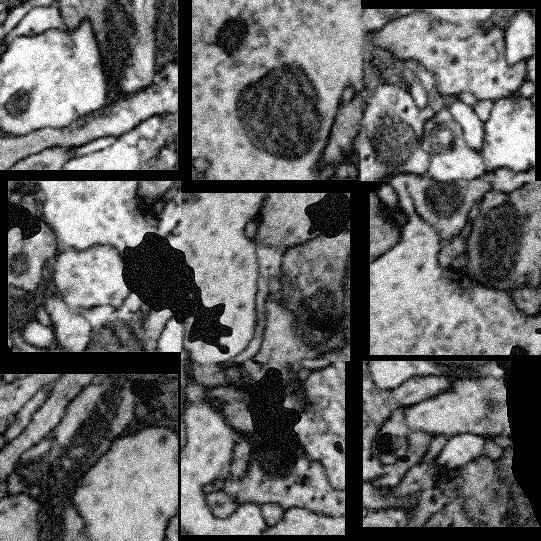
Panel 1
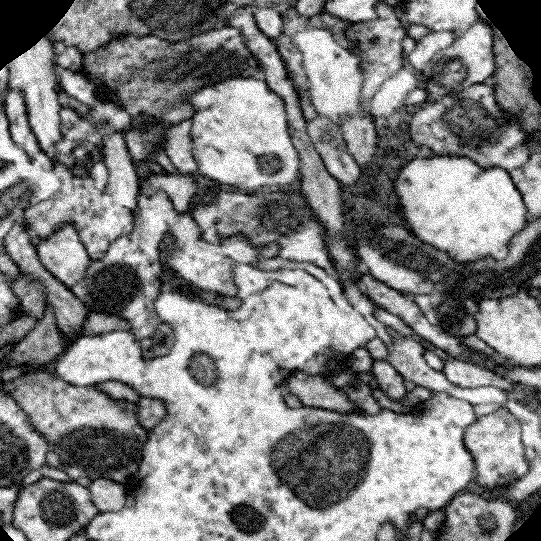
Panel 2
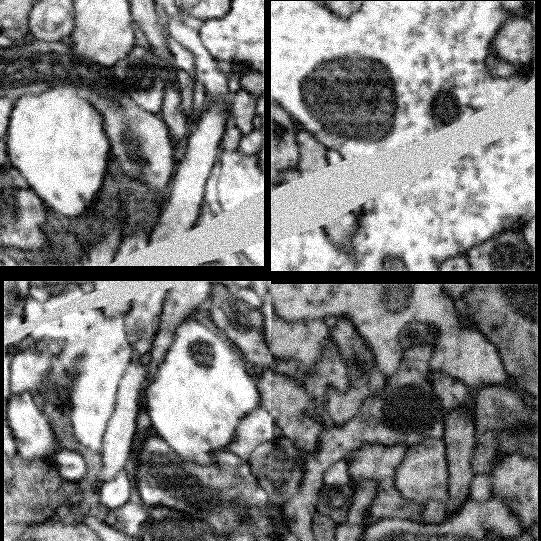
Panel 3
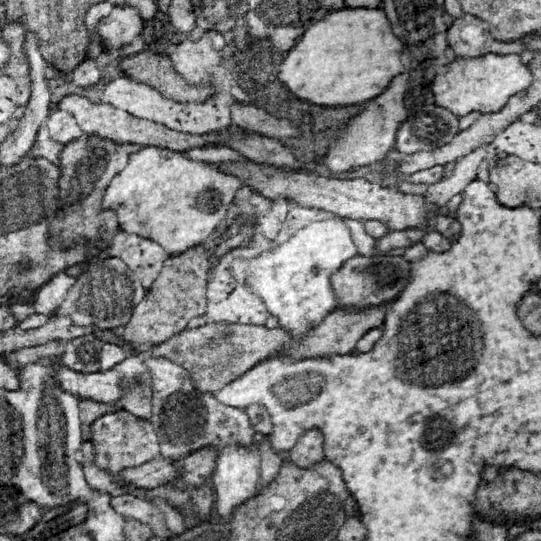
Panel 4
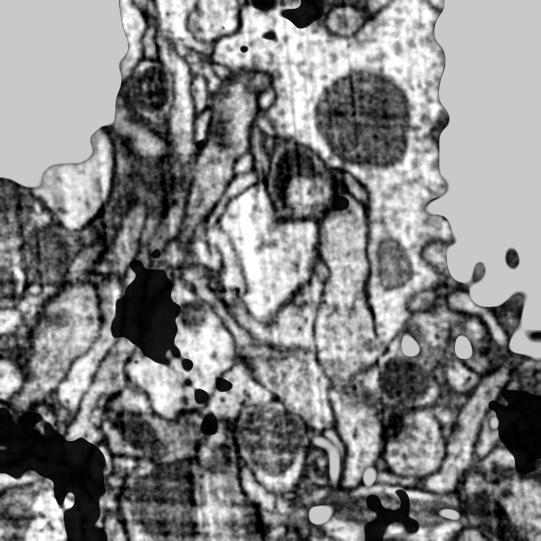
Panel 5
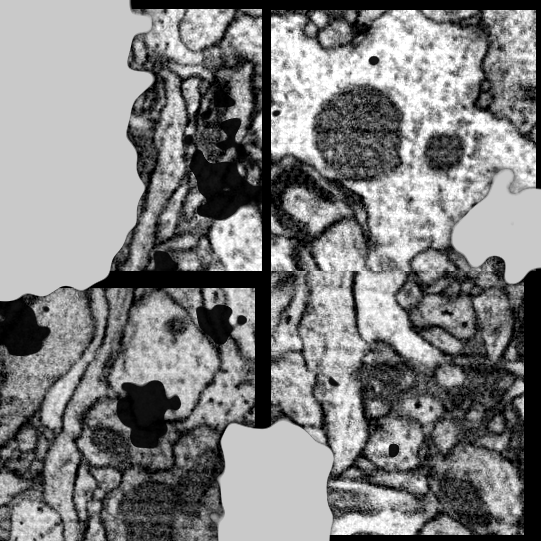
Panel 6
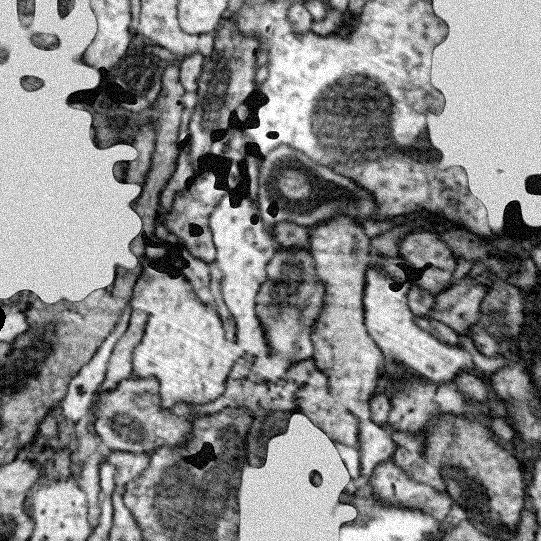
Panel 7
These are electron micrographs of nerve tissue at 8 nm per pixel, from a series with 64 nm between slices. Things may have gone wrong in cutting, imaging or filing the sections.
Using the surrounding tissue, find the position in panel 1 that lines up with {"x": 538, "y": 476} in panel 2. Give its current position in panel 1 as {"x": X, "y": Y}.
{"x": 63, "y": 316}

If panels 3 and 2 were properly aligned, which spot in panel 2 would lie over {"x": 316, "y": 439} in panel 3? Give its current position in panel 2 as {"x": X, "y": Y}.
{"x": 137, "y": 189}

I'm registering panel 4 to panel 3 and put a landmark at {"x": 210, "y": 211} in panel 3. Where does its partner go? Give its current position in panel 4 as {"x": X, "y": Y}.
{"x": 302, "y": 219}

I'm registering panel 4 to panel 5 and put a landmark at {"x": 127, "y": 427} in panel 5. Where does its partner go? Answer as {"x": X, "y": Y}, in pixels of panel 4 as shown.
{"x": 95, "y": 151}

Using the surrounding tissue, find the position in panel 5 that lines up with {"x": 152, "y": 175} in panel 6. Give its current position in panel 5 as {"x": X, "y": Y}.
{"x": 161, "y": 166}

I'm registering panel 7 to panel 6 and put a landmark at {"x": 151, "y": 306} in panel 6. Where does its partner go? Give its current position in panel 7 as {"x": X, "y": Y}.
{"x": 157, "y": 283}

